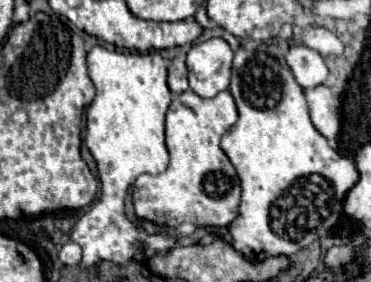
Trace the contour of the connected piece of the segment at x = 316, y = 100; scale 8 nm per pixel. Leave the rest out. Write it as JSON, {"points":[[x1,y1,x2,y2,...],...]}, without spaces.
{"points":[[320,84,318,88,308,88,304,90,308,108,310,108,310,118,316,126,316,130,328,138,328,142,334,146,336,136,340,130,340,104,334,98,330,86]]}

